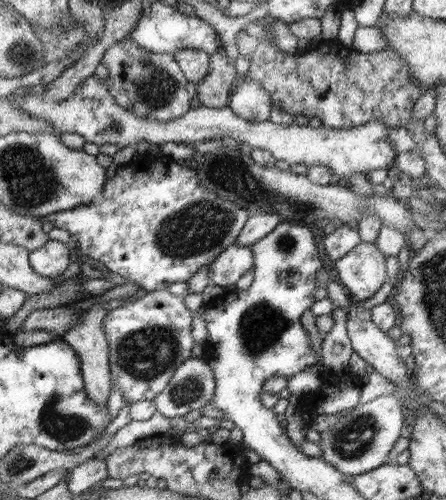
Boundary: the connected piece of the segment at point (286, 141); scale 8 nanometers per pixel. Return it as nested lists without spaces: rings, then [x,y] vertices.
[[[96,76],[83,80],[76,87],[74,92],[71,92],[67,99],[53,101],[43,99],[42,92],[26,97],[21,102],[20,109],[30,116],[41,118],[47,122],[52,128],[58,132],[70,132],[83,136],[88,142],[93,142],[97,145],[116,144],[120,148],[126,146],[136,146],[140,141],[152,144],[162,144],[163,142],[183,142],[185,145],[195,145],[206,140],[221,140],[225,136],[229,136],[232,140],[237,140],[239,143],[246,142],[252,148],[261,148],[268,150],[273,154],[276,160],[286,160],[289,164],[304,164],[304,166],[325,166],[329,168],[331,174],[334,174],[335,181],[349,182],[349,176],[357,172],[367,173],[378,168],[388,168],[392,166],[397,152],[394,150],[392,143],[388,140],[388,131],[390,126],[386,126],[383,122],[368,122],[364,125],[352,127],[351,129],[334,129],[322,124],[318,128],[310,127],[310,125],[298,125],[292,123],[289,125],[276,124],[274,122],[250,122],[247,119],[240,118],[230,107],[224,108],[208,108],[207,106],[195,107],[188,110],[178,118],[159,121],[153,118],[144,118],[134,114],[132,111],[120,106],[117,100],[111,95],[108,87],[101,83]]]

